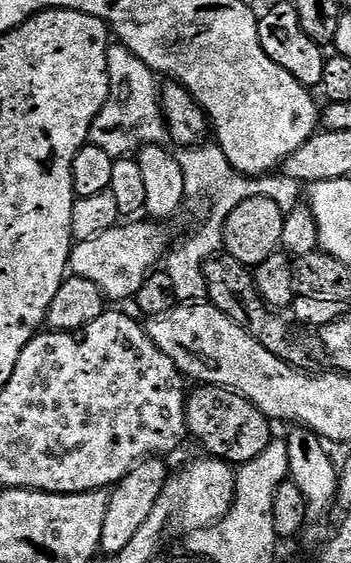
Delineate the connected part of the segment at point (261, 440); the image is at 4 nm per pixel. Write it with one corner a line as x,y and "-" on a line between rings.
198,385
186,397
187,432
203,447
207,456
241,465
260,457
272,442
271,420
240,393
227,387

